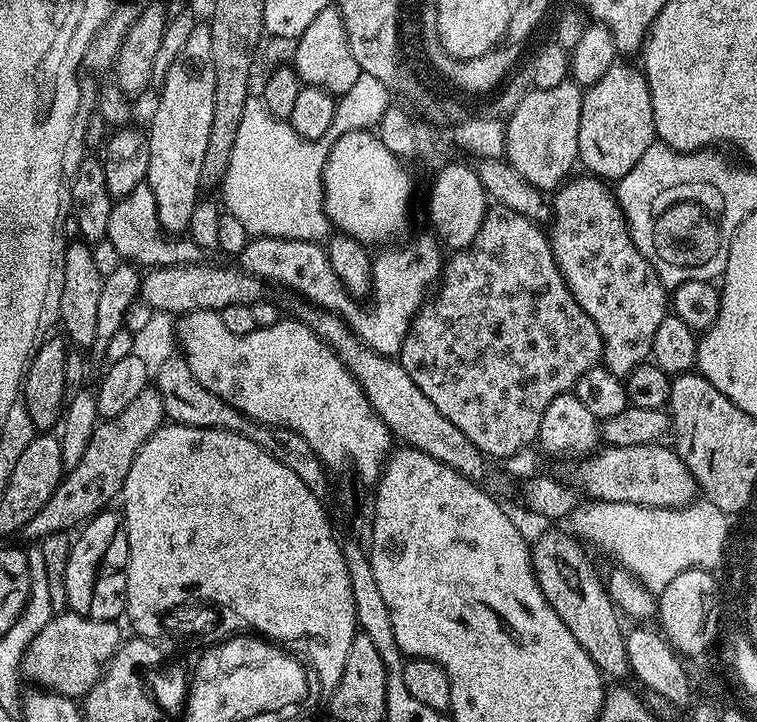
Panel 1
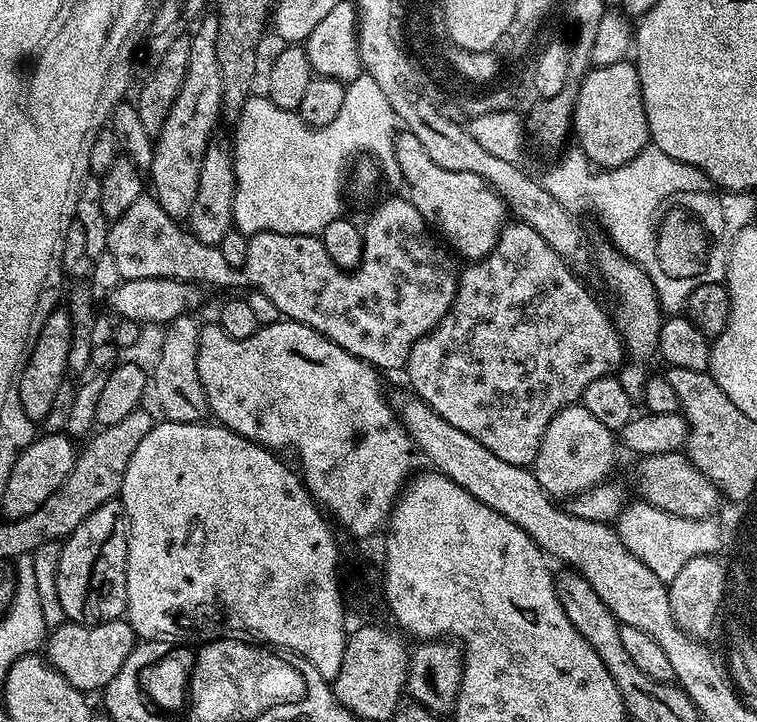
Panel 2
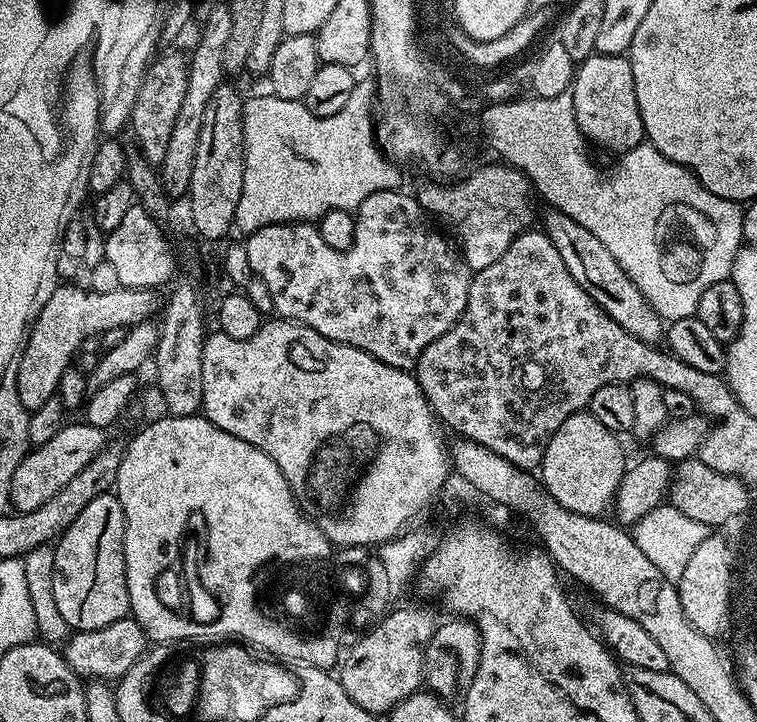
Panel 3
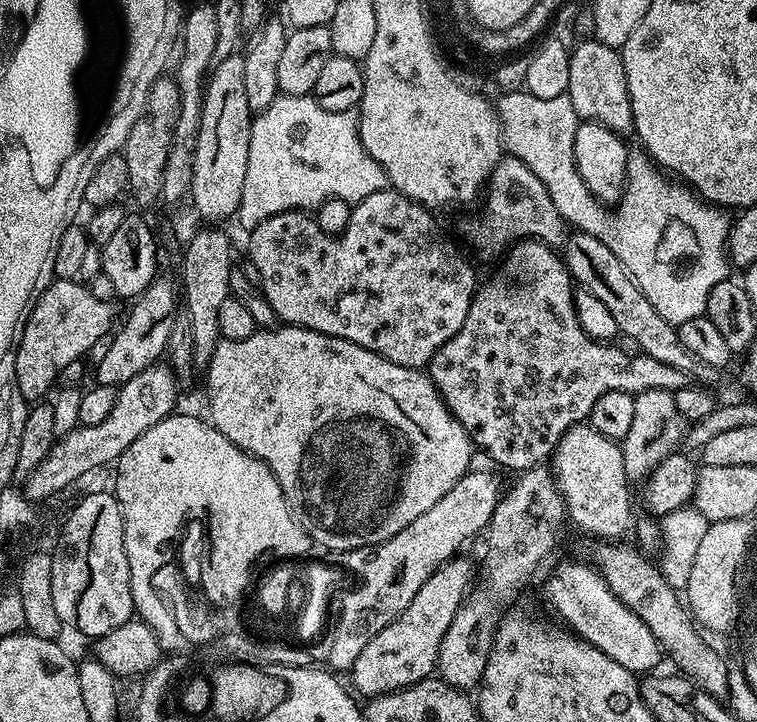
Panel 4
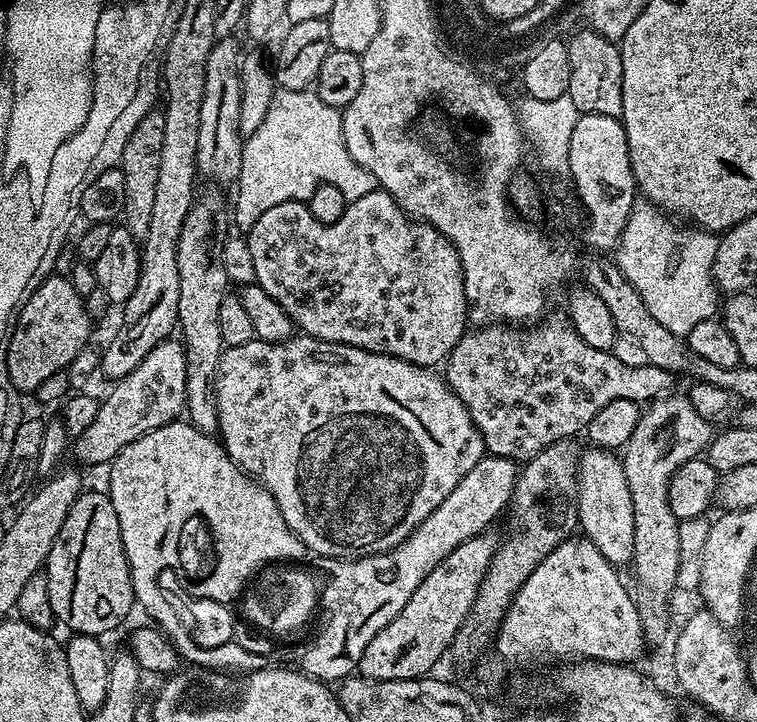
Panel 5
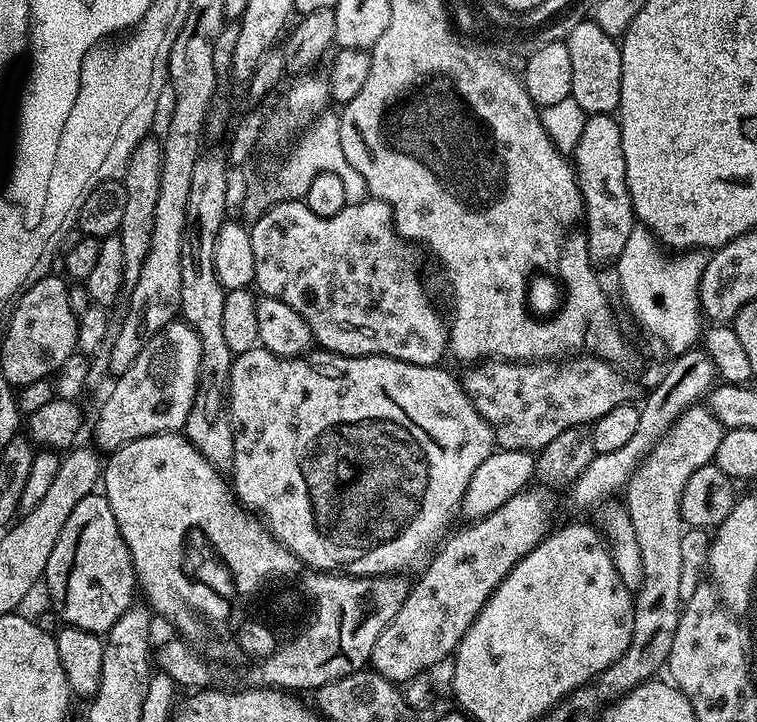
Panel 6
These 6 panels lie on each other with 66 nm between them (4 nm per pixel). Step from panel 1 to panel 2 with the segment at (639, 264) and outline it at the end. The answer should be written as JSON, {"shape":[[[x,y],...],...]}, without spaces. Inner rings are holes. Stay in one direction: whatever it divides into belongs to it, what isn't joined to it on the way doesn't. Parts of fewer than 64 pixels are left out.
{"shape":[[[604,242],[600,249],[595,249],[594,268],[595,271],[600,271],[601,278],[620,295],[620,301],[616,304],[616,314],[614,312],[614,323],[626,349],[627,363],[618,372],[622,390],[626,390],[626,394],[630,394],[633,402],[643,401],[646,396],[644,383],[647,382],[650,375],[650,369],[644,363],[651,356],[657,355],[658,334],[666,319],[658,294],[654,290],[654,282],[650,282],[646,270],[639,268],[629,256],[622,255],[608,242]]]}

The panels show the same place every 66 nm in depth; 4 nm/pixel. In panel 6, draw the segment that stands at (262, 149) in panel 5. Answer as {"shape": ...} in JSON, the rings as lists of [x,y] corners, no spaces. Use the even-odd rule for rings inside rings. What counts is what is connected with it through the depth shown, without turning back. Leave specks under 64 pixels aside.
{"shape":[[[321,113],[303,129],[295,141],[296,146],[279,168],[274,180],[264,186],[254,186],[245,194],[242,200],[242,214],[245,217],[242,218],[245,221],[257,220],[267,208],[283,200],[303,199],[306,190],[310,188],[310,183],[320,173],[328,172],[342,178],[346,198],[350,204],[356,204],[367,197],[365,179],[350,164],[342,151],[339,117],[335,113],[333,115],[330,113]]]}

